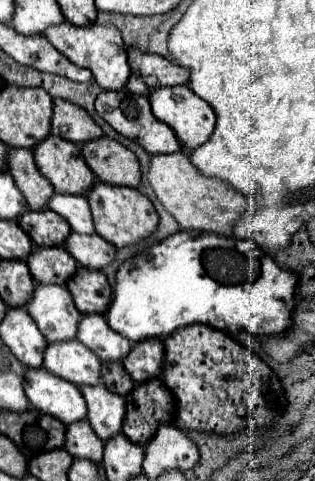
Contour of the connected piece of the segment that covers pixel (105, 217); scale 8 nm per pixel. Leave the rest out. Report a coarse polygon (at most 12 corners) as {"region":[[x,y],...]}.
{"region":[[101,180],[87,190],[95,232],[117,248],[157,230],[137,188]]}

